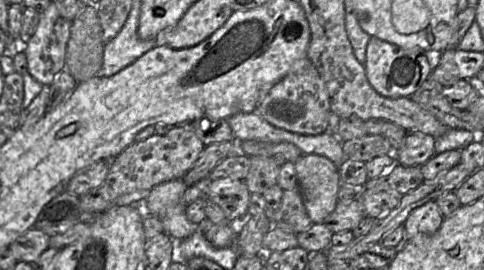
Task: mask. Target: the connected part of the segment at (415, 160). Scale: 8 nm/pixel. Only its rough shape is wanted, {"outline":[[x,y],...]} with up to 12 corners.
{"outline":[[408,133],[394,151],[396,163],[421,166],[434,154],[435,138]]}

